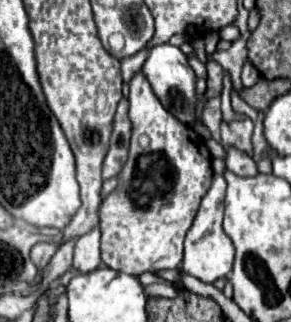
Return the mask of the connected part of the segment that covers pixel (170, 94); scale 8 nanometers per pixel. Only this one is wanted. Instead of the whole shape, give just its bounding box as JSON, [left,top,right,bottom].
[142,44,198,126]

